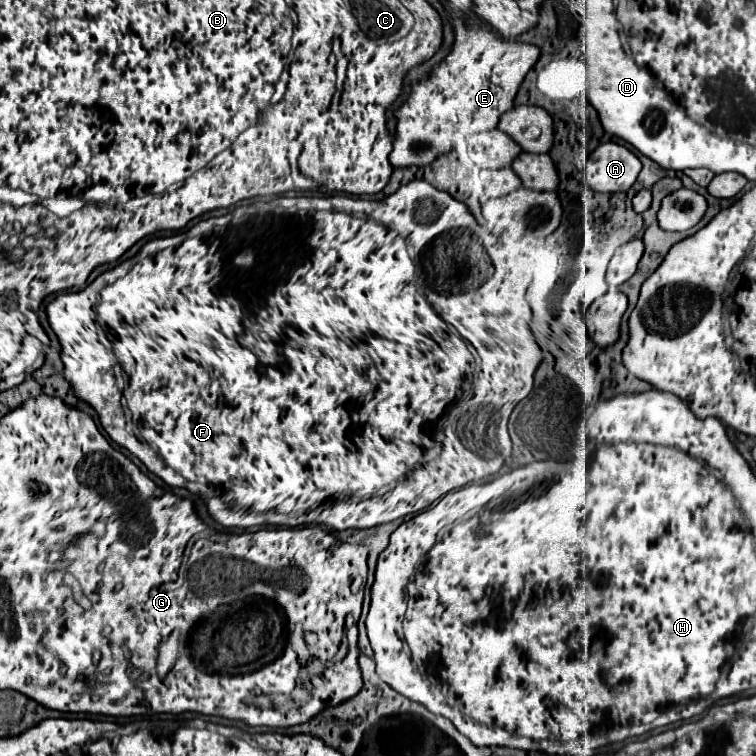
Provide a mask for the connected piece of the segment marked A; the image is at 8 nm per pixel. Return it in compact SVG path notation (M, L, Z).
M604 143L588 157L584 179L594 191L600 193L628 191L640 169L640 159L630 149L618 143Z

